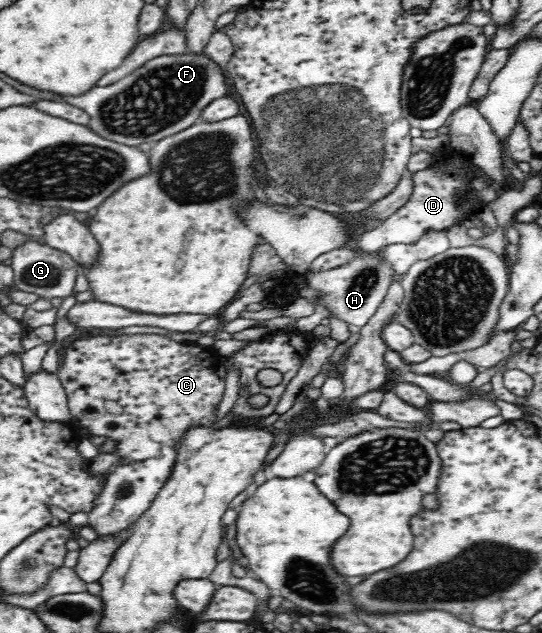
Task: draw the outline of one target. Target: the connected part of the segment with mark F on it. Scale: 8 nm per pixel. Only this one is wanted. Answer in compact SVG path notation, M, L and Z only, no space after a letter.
M206 53L163 54L149 60L116 84L96 86L90 94L72 98L70 104L89 116L86 125L94 134L124 146L152 145L194 126L206 106L228 94L222 69Z

